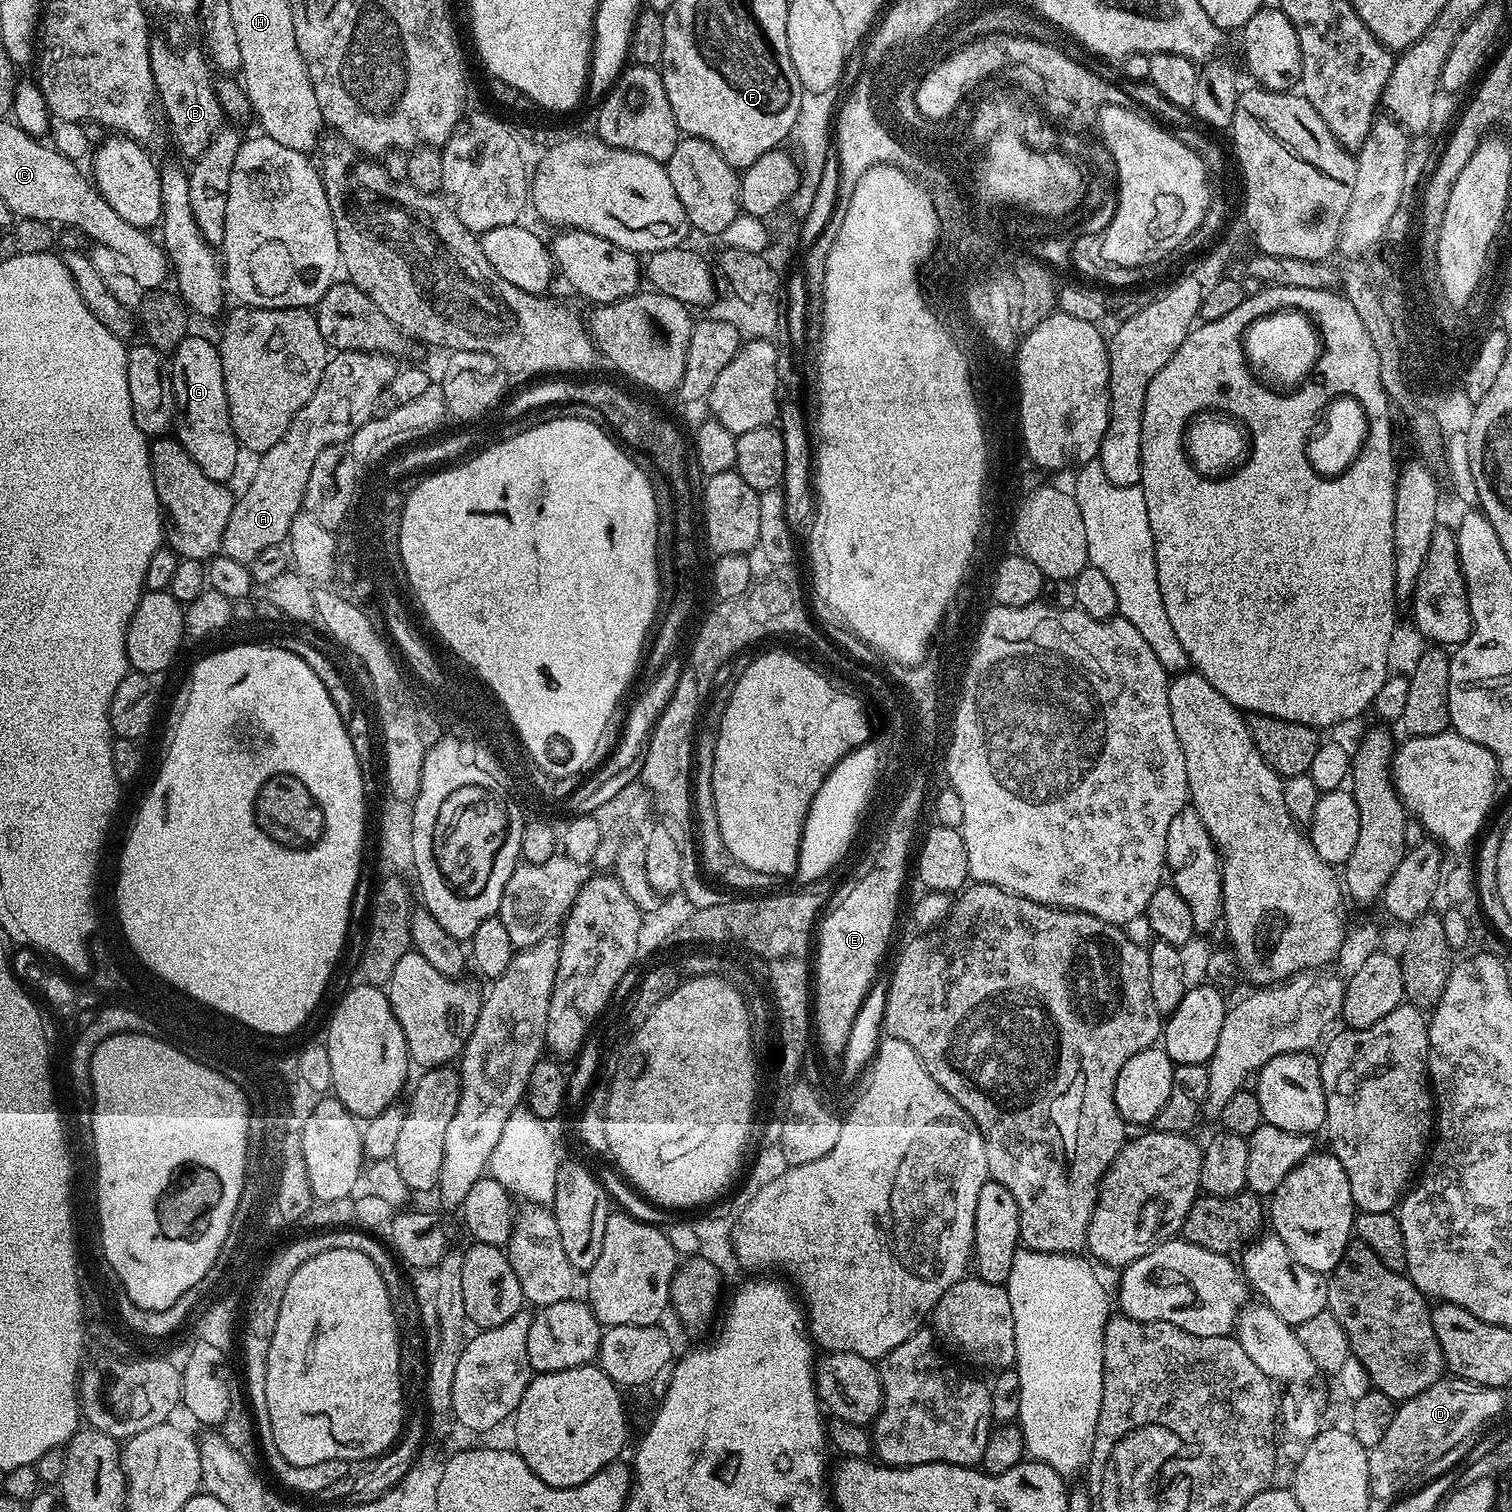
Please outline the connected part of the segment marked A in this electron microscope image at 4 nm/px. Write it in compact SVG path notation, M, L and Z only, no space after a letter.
M343 350L337 351L329 359L326 370L318 382L318 390L314 390L310 402L306 402L298 410L298 414L290 422L284 437L274 442L274 446L270 446L270 450L266 450L257 459L260 461L256 464L256 473L253 474L248 489L241 496L239 493L238 499L233 503L230 522L226 522L226 534L220 543L223 555L251 565L252 560L258 558L262 550L266 550L266 546L284 544L287 541L290 522L294 522L294 518L302 512L304 507L306 478L310 478L310 466L314 466L314 458L318 458L318 454L322 454L326 446L344 444L348 442L348 439L351 441L356 431L366 421L372 419L374 398L378 398L378 394L386 391L391 385L394 374L398 371L398 364L392 360L395 359L379 352L346 352Z

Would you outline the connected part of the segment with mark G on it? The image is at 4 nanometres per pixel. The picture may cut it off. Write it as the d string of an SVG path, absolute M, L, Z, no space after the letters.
M185 336L170 354L170 379L172 401L176 407L175 439L180 441L186 454L198 462L198 470L202 470L206 478L231 481L231 476L236 472L236 463L240 460L242 445L236 439L230 422L219 347L204 336Z

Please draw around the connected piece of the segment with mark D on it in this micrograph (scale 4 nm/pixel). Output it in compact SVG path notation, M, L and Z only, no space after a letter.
M1442 1378L1422 1394L1403 1401L1394 1414L1382 1442L1368 1453L1370 1486L1377 1501L1399 1497L1415 1476L1420 1476L1435 1460L1452 1452L1475 1428L1492 1420L1504 1408L1505 1393L1499 1388L1483 1388L1469 1380Z

